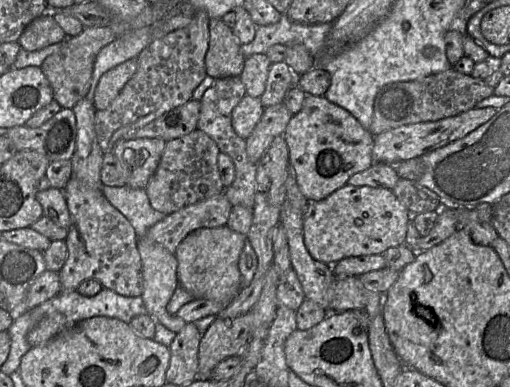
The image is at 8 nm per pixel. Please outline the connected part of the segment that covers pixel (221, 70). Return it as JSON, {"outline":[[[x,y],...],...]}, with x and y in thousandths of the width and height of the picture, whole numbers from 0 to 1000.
{"outline":[[[433,47],[410,49],[410,119],[402,145],[408,196],[422,204],[469,199],[482,145],[475,114]]]}

